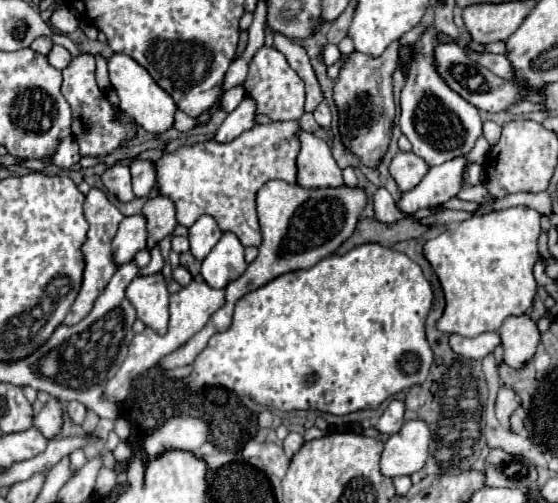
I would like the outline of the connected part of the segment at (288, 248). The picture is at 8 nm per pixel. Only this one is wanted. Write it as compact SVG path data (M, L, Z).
M267 181L257 191L255 201L257 201L257 217L259 217L261 237L263 237L263 241L259 245L257 259L253 263L249 263L247 271L237 281L227 285L225 305L211 315L207 325L195 337L191 337L191 341L183 343L175 353L171 353L159 361L161 371L191 365L215 333L229 329L231 317L233 317L233 307L243 295L263 287L265 283L277 279L279 275L285 275L289 271L309 269L323 257L329 257L355 231L359 213L363 211L367 197L365 197L363 189L359 189L359 187L349 189L347 185L343 185L339 189L303 189L301 185L287 185L285 181Z

